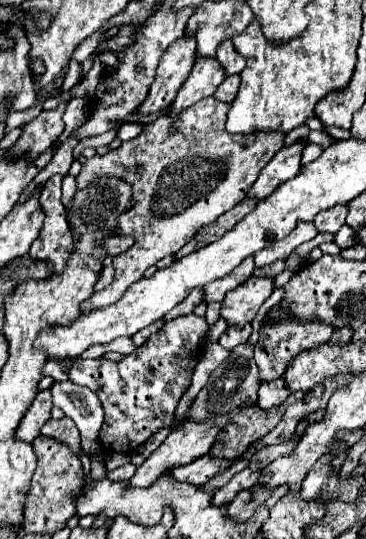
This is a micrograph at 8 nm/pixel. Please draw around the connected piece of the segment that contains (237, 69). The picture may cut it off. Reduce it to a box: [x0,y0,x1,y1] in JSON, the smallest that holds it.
[216,40,246,76]

